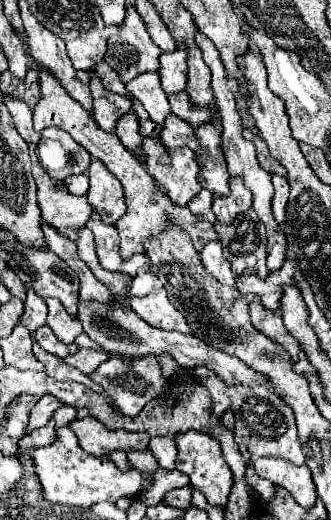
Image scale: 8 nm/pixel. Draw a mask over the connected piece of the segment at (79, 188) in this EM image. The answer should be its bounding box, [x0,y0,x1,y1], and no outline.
[65,173,89,195]

